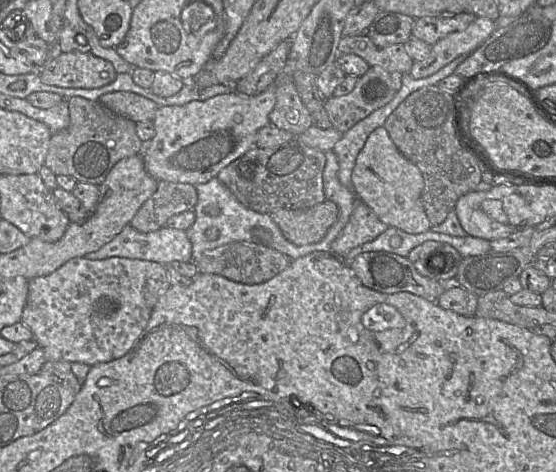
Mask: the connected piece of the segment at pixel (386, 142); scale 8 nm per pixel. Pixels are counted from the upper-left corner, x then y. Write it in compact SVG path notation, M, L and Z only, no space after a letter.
M384 126L371 132L359 152L352 171L356 197L368 205L385 224L410 234L431 230L431 223L422 205L424 179L419 168L398 150Z

